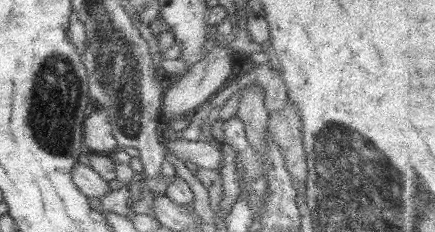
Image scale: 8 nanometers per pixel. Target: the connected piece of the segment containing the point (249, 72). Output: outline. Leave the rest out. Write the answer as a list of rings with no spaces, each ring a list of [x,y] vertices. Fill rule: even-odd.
[[[249,64],[236,79],[236,83],[222,87],[209,100],[209,103],[212,107],[222,105],[230,94],[238,92],[247,84],[255,84],[263,88],[264,105],[267,112],[281,111],[287,103],[287,92],[281,80],[280,70],[275,65],[269,67],[265,64]]]

